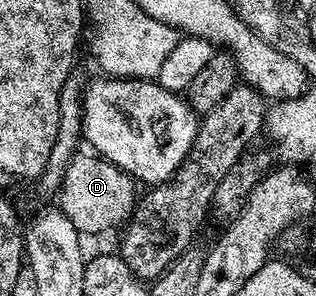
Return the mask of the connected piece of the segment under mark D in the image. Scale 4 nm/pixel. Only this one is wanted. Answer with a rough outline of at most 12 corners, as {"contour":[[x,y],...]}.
{"contour":[[78,153],[56,196],[86,237],[127,222],[132,177]]}

